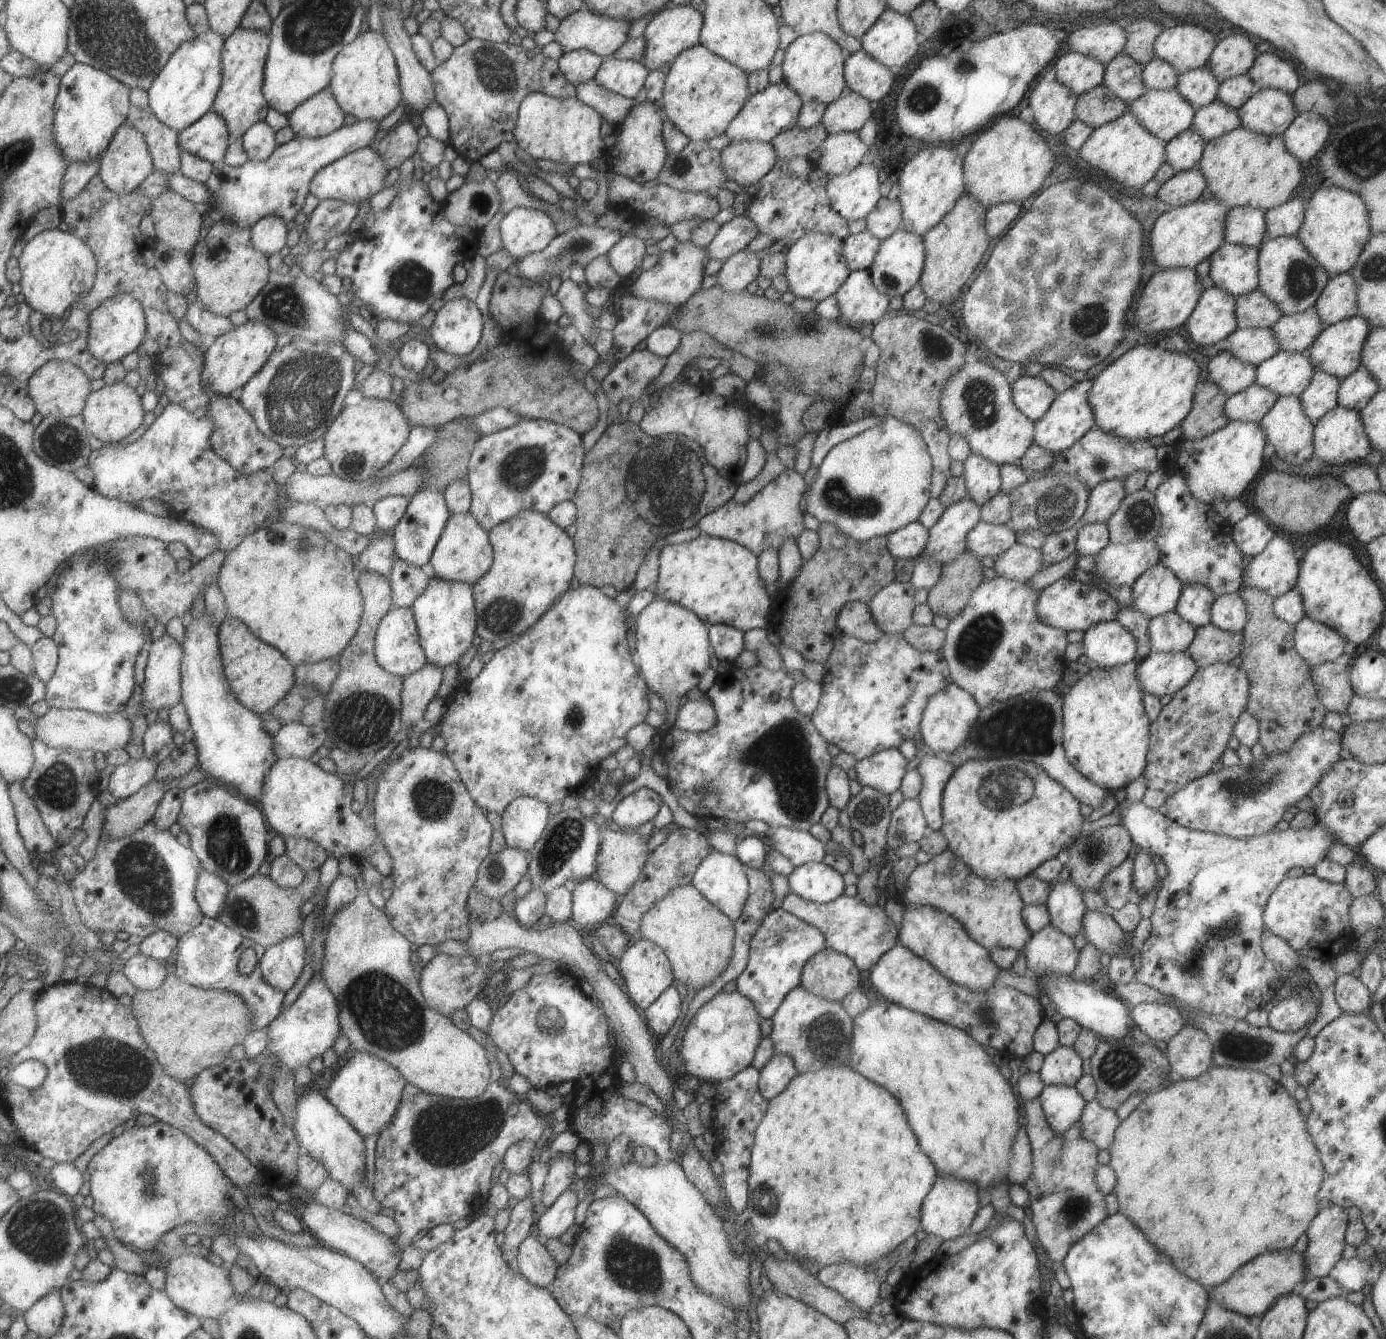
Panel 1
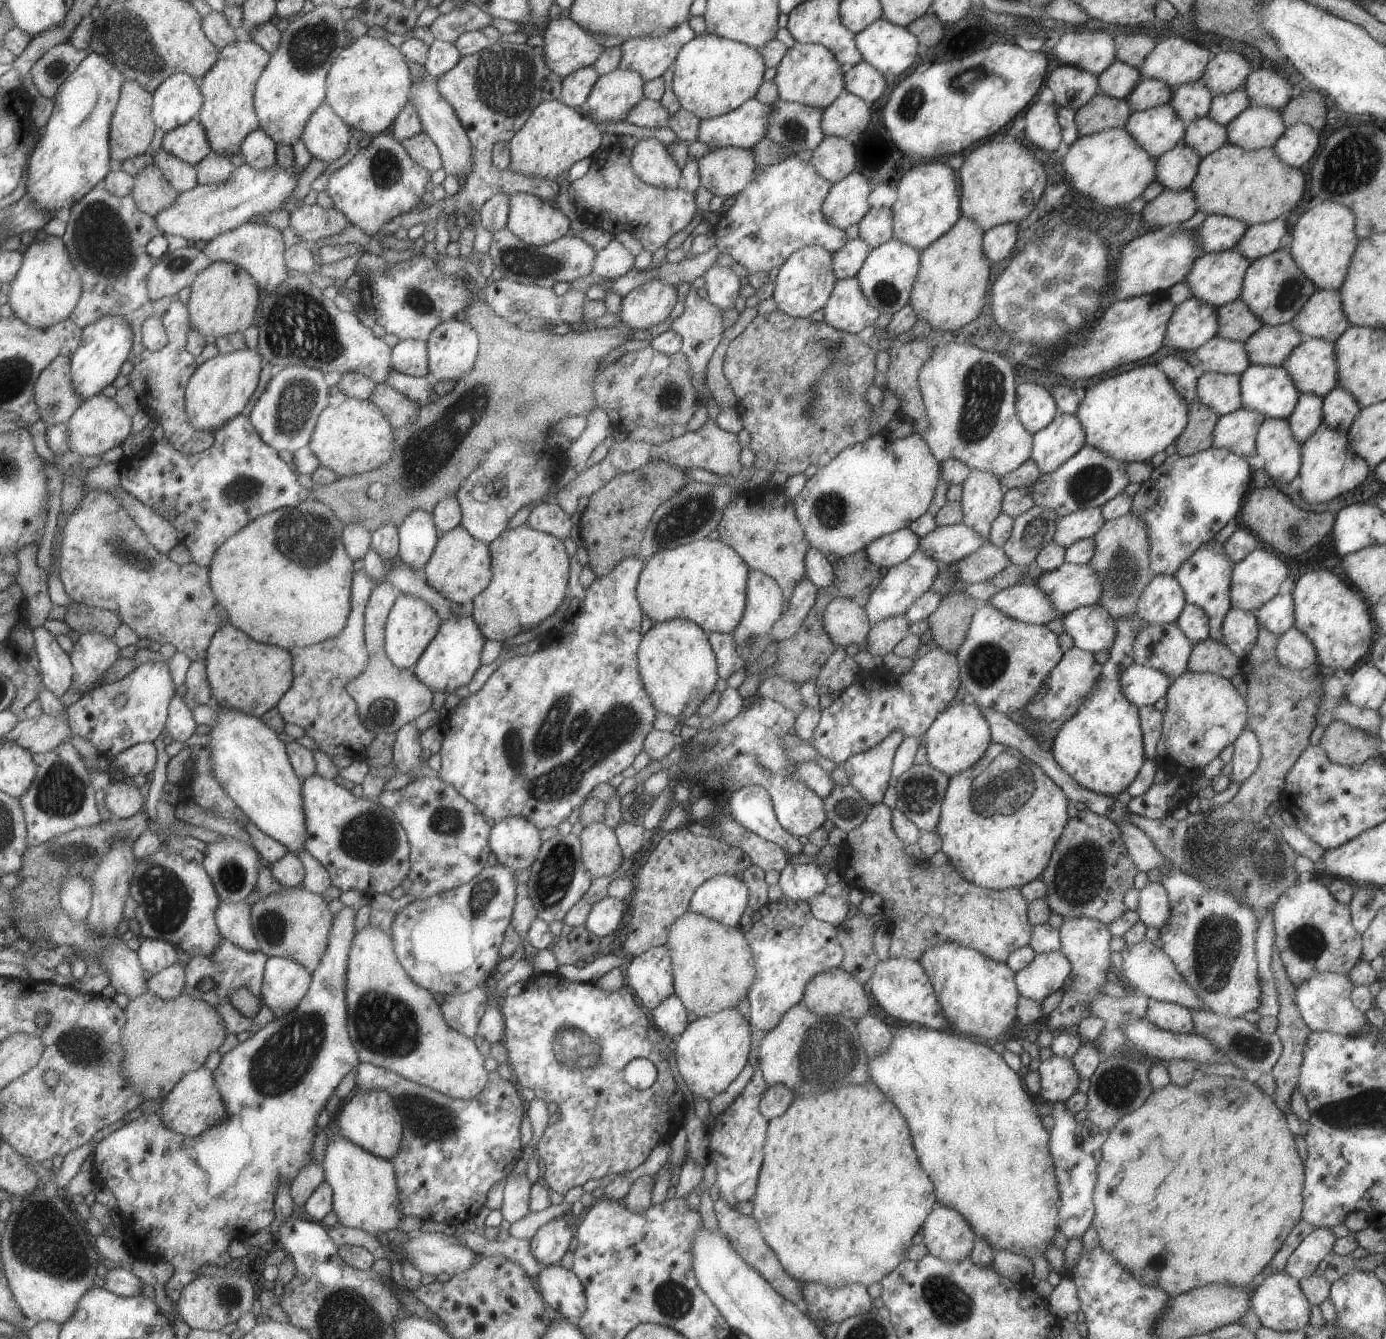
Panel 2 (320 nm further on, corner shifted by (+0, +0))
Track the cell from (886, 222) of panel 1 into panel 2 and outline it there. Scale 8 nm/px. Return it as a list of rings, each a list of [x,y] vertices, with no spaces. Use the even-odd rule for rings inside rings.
[[[870,208],[858,224],[859,238],[871,248],[892,239],[893,225],[891,209]]]

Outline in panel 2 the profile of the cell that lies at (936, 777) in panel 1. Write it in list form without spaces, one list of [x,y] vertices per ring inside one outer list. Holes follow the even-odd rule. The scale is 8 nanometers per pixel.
[[[929,763],[912,764],[901,776],[896,778],[894,786],[896,801],[894,808],[899,810],[907,820],[910,820],[921,832],[935,830],[943,795],[948,785],[949,777]]]

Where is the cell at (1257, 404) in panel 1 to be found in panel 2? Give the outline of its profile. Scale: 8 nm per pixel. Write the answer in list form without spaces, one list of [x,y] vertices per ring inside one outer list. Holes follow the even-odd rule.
[[[1239,408],[1221,415],[1212,430],[1211,447],[1249,458],[1256,454],[1255,435],[1263,421],[1263,415],[1250,409]]]

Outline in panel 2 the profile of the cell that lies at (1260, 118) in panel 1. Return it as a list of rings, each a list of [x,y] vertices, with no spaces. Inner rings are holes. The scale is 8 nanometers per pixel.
[[[1250,104],[1225,125],[1227,143],[1246,151],[1272,147],[1286,129],[1280,113]]]

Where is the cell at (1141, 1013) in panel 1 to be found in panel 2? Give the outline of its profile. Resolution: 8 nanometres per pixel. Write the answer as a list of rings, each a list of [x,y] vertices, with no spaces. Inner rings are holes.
[[[1169,1001],[1149,1002],[1146,1017],[1152,1025],[1179,1034],[1194,1032],[1190,1010]]]

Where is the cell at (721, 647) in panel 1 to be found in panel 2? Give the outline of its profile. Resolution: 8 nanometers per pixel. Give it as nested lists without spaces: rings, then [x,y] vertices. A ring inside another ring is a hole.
[[[706,633],[707,640],[714,652],[716,671],[720,678],[726,679],[743,667],[741,657],[735,650],[731,633]]]

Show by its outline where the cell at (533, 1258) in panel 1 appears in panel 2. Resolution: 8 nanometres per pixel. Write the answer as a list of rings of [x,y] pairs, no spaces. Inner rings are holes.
[[[557,1265],[540,1266],[537,1277],[538,1293],[543,1302],[553,1311],[561,1313],[565,1319],[577,1319],[585,1312],[586,1300],[583,1292],[583,1285],[574,1275],[574,1272]]]

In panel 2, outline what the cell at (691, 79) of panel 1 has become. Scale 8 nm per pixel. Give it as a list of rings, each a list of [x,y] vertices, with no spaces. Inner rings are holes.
[[[710,32],[694,36],[683,44],[672,63],[673,76],[668,87],[675,93],[680,108],[691,112],[700,121],[731,112],[746,100],[753,99],[759,85],[763,82],[761,76],[766,69],[758,49]]]

